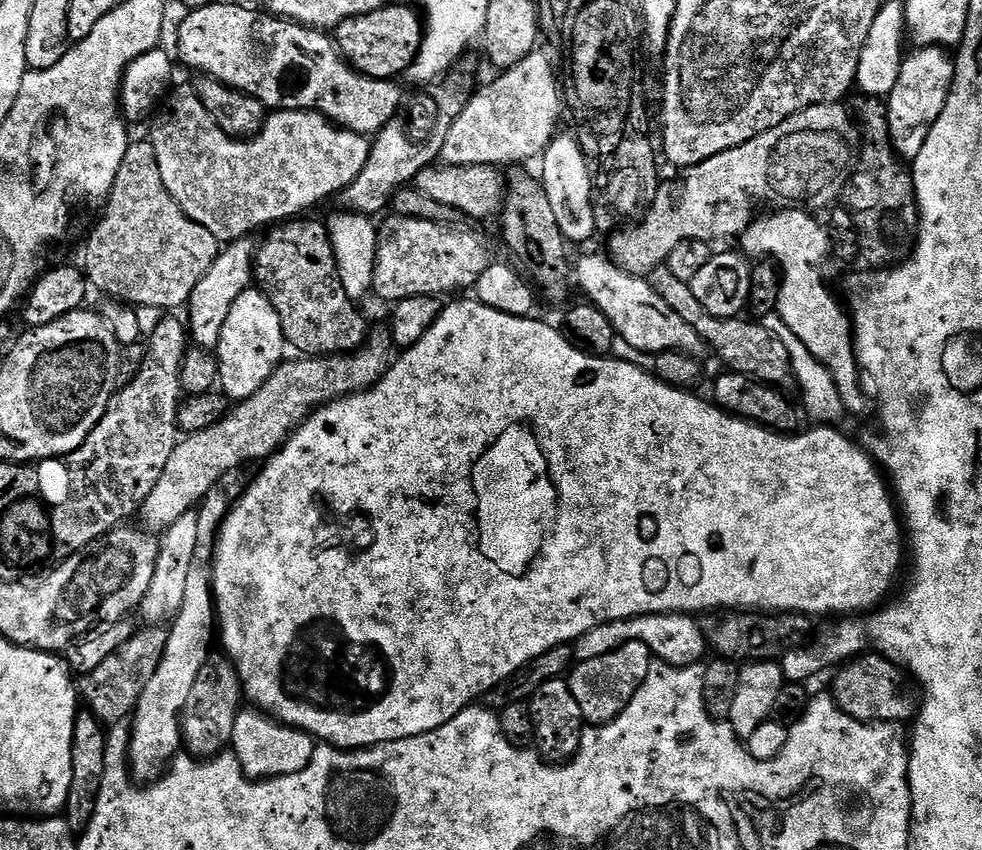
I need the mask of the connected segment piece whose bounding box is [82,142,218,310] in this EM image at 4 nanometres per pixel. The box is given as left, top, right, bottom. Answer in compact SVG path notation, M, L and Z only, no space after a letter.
M148 142L129 143L116 176L119 184L107 219L96 235L87 233L83 275L89 285L92 283L98 291L108 295L105 297L115 298L125 305L137 309L176 310L184 287L186 292L198 270L216 259L216 236L191 220L174 202L159 176L155 153Z

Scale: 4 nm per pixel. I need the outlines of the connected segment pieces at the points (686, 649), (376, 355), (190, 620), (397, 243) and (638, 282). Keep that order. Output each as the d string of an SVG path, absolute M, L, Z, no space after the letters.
M662 612L658 616L635 616L618 622L605 622L577 638L574 656L577 661L602 658L602 654L610 654L628 642L642 642L657 661L669 664L671 668L688 668L691 664L700 664L706 653L703 627L692 620L695 619L688 614Z
M369 331L363 343L351 354L285 359L252 395L229 407L208 428L185 435L172 448L150 494L141 501L144 526L161 532L171 528L178 518L197 505L209 491L207 488L223 472L238 467L243 460L267 461L285 436L311 410L330 400L371 388L388 371L393 352L392 337L387 331Z
M212 494L201 501L196 517L198 526L196 552L193 554L192 562L178 592L180 613L168 628L168 637L158 652L160 661L157 662L156 669L149 676L147 673L136 699L134 715L131 717L131 720L133 719L132 741L128 744L128 760L132 763L133 774L140 779L137 780L140 782L151 781L161 771L162 765L177 753L182 744L180 688L190 688L194 684L194 678L198 678L198 670L202 670L202 666L210 655L208 643L211 642L212 636L214 640L214 629L218 624L215 601L210 587L210 561L215 553L219 527L223 524L229 507L228 502L214 498Z
M393 215L384 225L379 225L376 238L376 265L372 270L373 293L377 292L387 302L405 300L415 296L435 296L444 298L447 292L455 288L471 289L476 280L490 263L488 248L472 232L463 232L460 226L435 224L414 218L402 218Z
M584 256L576 266L574 264L574 284L588 295L585 297L593 306L606 314L616 335L640 351L685 352L688 356L703 357L706 345L702 337L692 326L686 326L686 322L682 322L666 302L662 302L645 277L626 274L611 259L601 256Z

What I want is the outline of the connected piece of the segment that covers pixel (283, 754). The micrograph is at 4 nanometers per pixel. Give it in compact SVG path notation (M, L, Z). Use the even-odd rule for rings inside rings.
M237 711L236 720L232 726L230 751L240 763L240 771L250 780L262 780L273 776L298 774L307 766L314 750L318 747L317 741L298 728L289 728L287 724L273 720L271 716L259 711Z

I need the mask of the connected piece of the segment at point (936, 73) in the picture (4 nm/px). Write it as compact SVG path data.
M925 45L917 47L918 50L908 53L903 57L900 64L898 82L885 99L887 110L887 125L890 129L891 144L896 156L911 162L916 159L925 144L932 123L940 116L945 102L951 92L952 81L955 79L955 65L953 61L943 53L945 52L937 45Z

